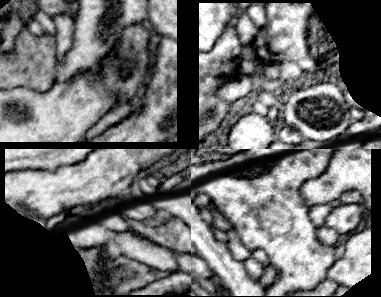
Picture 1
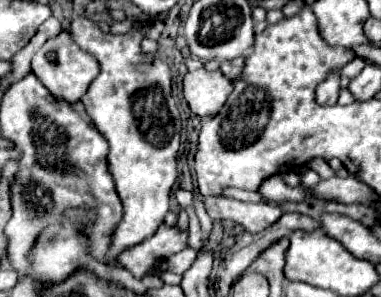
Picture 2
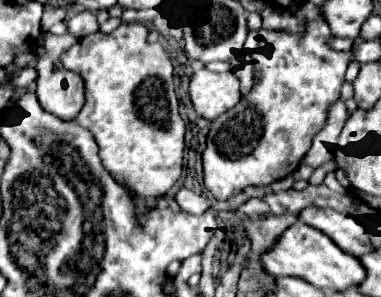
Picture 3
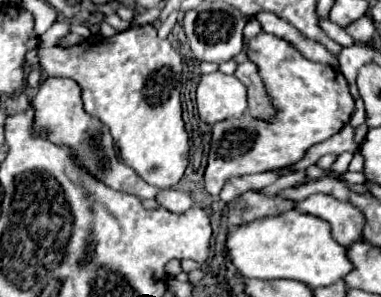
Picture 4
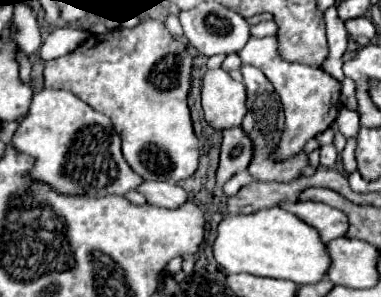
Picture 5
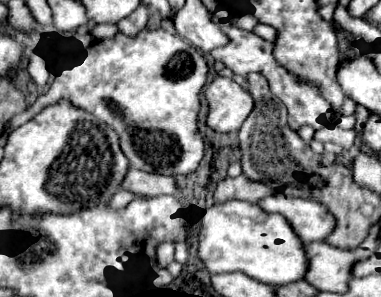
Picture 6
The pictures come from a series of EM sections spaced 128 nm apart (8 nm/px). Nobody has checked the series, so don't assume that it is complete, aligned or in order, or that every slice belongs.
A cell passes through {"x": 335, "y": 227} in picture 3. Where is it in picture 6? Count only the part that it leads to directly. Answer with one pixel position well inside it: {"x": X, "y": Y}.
{"x": 314, "y": 223}

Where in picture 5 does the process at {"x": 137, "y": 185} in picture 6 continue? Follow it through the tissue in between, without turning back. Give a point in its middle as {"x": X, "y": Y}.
{"x": 167, "y": 195}

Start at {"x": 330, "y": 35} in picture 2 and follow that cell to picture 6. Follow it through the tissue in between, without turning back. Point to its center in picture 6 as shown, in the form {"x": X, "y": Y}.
{"x": 362, "y": 2}

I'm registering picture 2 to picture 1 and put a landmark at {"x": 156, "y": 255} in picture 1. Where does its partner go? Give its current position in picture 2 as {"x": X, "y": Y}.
{"x": 258, "y": 251}

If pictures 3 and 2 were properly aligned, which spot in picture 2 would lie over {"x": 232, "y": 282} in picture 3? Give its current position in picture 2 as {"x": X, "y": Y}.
{"x": 231, "y": 288}

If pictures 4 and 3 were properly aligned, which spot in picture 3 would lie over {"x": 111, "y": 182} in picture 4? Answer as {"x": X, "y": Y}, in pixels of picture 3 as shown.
{"x": 110, "y": 177}

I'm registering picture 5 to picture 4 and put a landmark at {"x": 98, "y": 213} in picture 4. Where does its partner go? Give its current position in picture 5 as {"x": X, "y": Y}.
{"x": 97, "y": 213}

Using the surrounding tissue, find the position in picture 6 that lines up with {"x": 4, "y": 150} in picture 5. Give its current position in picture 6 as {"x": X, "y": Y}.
{"x": 3, "y": 150}

